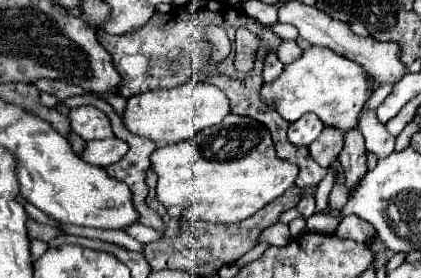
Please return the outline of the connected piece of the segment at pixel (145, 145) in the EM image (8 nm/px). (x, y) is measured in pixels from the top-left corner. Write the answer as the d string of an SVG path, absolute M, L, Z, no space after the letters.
M91 93L67 98L66 100L62 101L62 103L67 107L92 105L107 115L107 117L110 119L114 135L122 140L125 140L129 146L131 146L131 148L129 148L129 152L123 156L123 160L119 160L117 164L111 164L111 166L107 166L105 170L107 170L107 174L109 174L111 178L115 178L115 180L121 180L121 182L125 182L125 184L129 186L129 190L131 190L131 194L133 194L133 206L135 206L135 210L137 210L140 215L141 220L139 221L146 226L150 226L154 229L162 231L165 228L162 218L156 212L151 210L146 205L145 201L149 192L148 186L145 182L145 172L147 172L147 170L149 170L149 166L151 166L151 164L149 164L149 156L151 156L151 152L153 152L157 146L155 146L153 142L149 142L147 138L141 138L141 136L137 136L137 134L129 132L129 130L125 128L122 119L116 114L112 106Z

